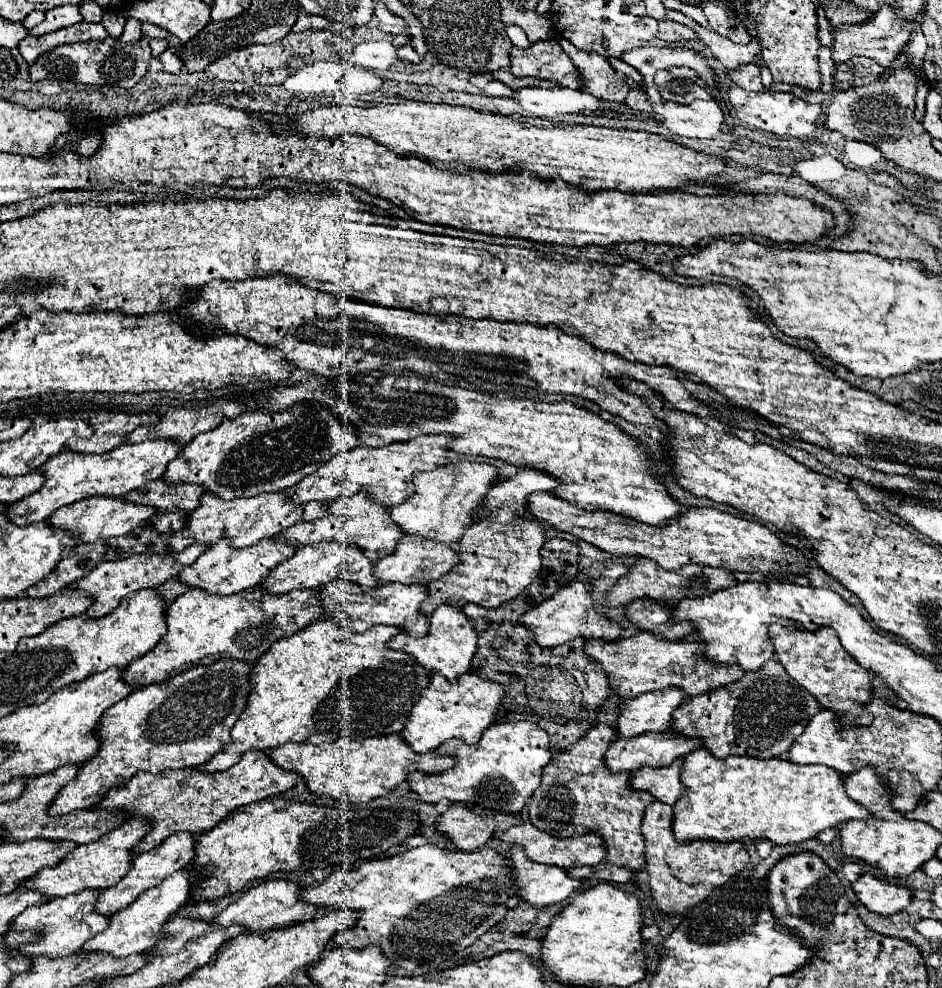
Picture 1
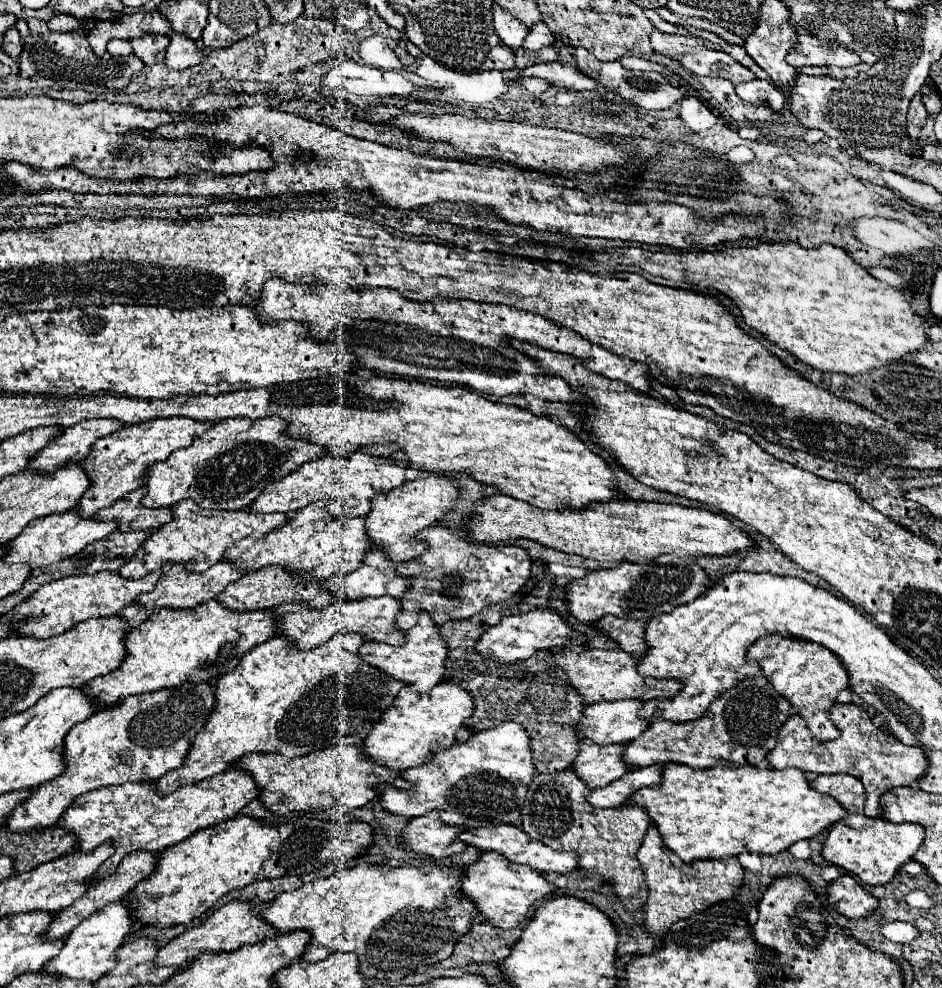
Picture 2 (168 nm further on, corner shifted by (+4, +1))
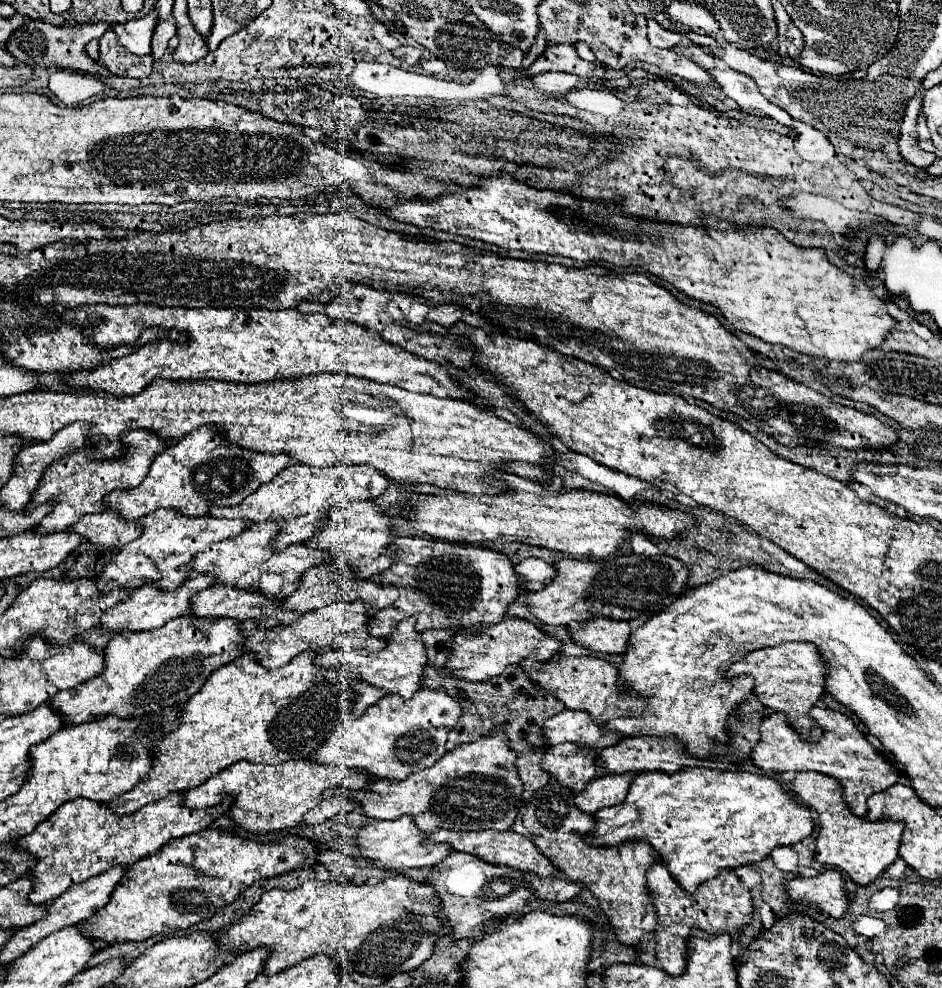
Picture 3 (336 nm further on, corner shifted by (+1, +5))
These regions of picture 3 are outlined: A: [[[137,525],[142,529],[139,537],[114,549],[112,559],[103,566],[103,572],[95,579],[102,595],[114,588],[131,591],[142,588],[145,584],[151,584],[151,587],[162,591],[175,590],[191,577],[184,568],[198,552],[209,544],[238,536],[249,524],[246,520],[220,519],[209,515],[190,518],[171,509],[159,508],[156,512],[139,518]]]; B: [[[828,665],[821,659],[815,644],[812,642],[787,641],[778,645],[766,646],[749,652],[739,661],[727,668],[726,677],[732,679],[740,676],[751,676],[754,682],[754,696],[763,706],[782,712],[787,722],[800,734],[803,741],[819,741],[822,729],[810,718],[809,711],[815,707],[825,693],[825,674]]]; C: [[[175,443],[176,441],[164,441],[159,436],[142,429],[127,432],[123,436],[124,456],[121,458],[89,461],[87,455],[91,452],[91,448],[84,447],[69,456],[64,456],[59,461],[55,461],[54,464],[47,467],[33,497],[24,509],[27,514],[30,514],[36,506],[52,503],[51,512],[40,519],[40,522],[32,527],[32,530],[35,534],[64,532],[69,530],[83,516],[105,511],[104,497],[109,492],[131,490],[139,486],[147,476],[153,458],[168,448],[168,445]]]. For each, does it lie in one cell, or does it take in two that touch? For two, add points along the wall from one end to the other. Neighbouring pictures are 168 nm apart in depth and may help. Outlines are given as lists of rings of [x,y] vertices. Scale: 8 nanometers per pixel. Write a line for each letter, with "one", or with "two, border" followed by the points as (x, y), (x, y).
A: one
B: one
C: one

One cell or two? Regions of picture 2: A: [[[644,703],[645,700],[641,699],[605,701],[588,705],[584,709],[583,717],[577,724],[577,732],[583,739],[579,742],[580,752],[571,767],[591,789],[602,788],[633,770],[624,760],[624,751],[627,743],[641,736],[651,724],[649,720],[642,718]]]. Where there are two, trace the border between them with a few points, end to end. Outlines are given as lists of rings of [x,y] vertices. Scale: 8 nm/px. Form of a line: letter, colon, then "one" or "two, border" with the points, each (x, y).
A: two, border (583, 739), (588, 738), (596, 743), (603, 744), (626, 743)

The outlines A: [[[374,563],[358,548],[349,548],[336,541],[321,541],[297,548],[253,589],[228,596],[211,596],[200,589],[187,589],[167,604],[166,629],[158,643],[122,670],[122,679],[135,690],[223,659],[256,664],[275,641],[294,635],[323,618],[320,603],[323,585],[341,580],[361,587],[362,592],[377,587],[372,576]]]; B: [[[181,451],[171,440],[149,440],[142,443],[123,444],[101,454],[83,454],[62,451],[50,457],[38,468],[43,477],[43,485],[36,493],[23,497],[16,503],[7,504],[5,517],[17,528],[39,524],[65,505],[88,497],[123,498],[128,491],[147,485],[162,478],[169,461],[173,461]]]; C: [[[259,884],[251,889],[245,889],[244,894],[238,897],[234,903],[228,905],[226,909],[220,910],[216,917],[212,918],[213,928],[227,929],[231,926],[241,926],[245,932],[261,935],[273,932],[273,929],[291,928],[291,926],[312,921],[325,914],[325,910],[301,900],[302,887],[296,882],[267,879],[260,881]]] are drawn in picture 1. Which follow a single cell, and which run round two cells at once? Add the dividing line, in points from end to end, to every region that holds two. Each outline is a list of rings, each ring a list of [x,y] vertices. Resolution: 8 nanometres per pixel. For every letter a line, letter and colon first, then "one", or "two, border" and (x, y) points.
A: two, border (258, 588), (271, 595), (281, 595), (294, 589), (319, 588)
B: one
C: one

